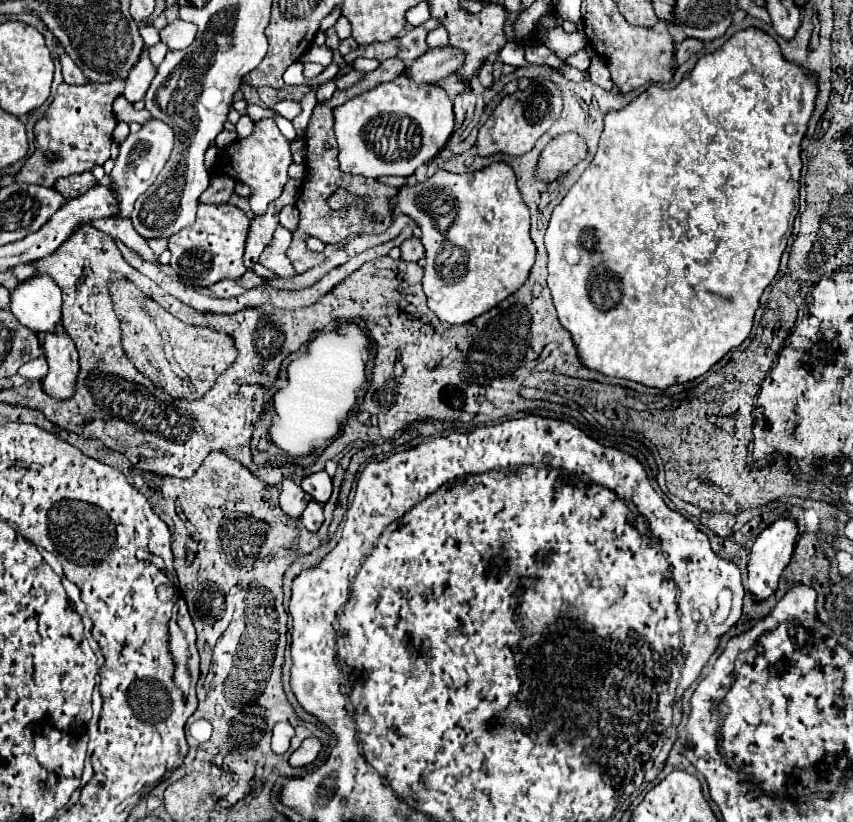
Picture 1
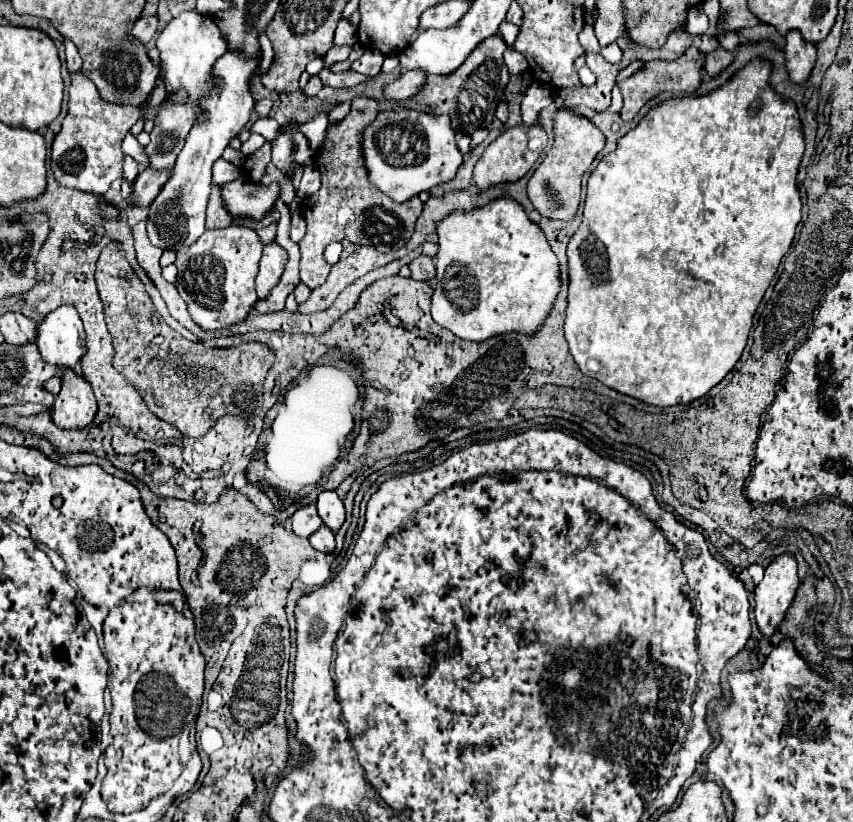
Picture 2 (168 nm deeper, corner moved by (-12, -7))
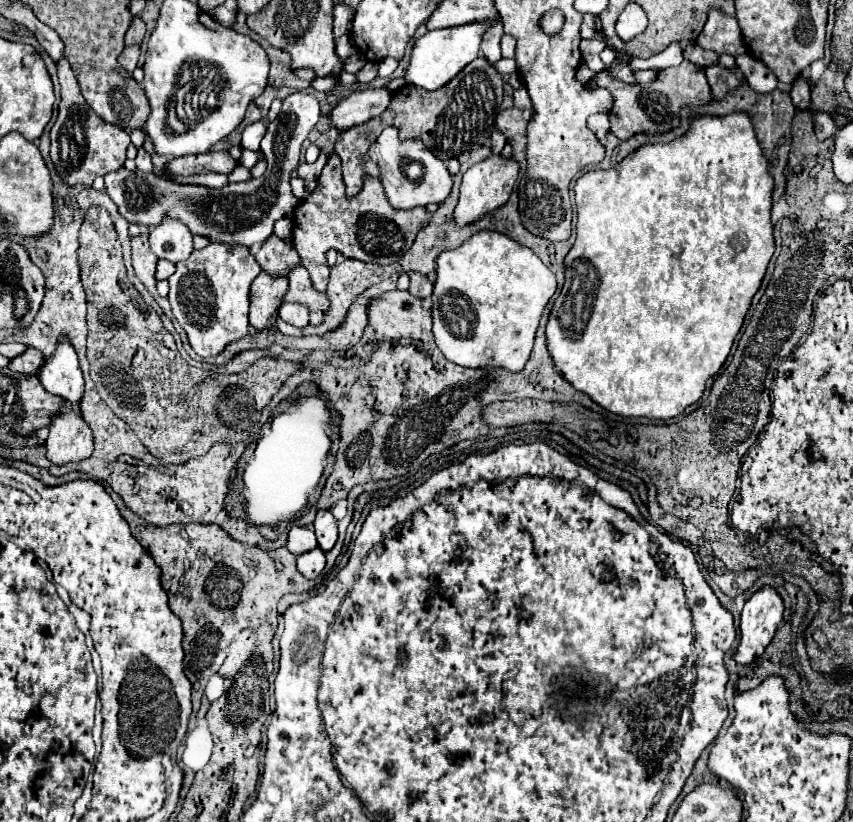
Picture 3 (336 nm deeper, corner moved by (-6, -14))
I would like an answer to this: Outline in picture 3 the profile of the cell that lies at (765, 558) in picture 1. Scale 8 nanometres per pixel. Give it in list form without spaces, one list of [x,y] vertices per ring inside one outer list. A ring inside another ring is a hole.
[[[770,586],[754,592],[740,614],[740,642],[734,652],[736,664],[750,664],[762,656],[782,622],[782,598]]]

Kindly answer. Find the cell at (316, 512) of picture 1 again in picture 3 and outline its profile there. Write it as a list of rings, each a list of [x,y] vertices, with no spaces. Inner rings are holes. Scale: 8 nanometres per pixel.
[[[314,548],[312,552],[298,556],[298,570],[308,580],[316,578],[324,570],[324,564],[326,564],[326,558],[324,558],[324,552],[320,548]]]

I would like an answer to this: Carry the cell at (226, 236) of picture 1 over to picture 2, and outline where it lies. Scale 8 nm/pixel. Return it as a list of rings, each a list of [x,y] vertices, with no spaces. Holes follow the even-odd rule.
[[[232,223],[224,229],[204,231],[202,237],[194,245],[188,245],[186,249],[178,251],[178,257],[174,263],[178,267],[176,289],[178,289],[180,297],[188,303],[190,317],[198,325],[202,325],[202,329],[220,329],[220,327],[238,323],[248,315],[248,311],[252,309],[252,305],[258,299],[258,295],[254,291],[254,277],[258,273],[258,261],[262,255],[262,247],[264,245],[262,245],[262,241],[258,241],[258,233],[254,229]]]

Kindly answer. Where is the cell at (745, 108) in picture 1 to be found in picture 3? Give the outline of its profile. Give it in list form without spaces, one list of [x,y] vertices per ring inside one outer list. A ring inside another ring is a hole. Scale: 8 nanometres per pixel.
[[[728,114],[722,118],[702,116],[692,120],[686,136],[676,138],[670,144],[646,144],[640,150],[626,156],[612,170],[596,170],[584,174],[576,182],[576,242],[566,254],[566,282],[560,296],[554,300],[554,306],[546,324],[546,348],[554,362],[556,372],[568,380],[578,392],[588,394],[604,410],[618,416],[644,416],[654,420],[668,420],[686,410],[696,402],[706,386],[706,380],[712,378],[724,360],[730,354],[736,334],[742,328],[744,316],[752,304],[754,294],[758,292],[766,266],[774,254],[774,238],[770,224],[772,210],[772,176],[768,174],[768,160],[762,154],[762,148],[756,140],[756,132],[746,114]]]

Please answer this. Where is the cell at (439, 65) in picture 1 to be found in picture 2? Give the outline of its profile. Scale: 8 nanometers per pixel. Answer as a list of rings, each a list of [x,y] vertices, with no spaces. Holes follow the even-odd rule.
[[[416,69],[414,71],[406,71],[404,75],[400,75],[394,83],[390,83],[386,87],[386,97],[394,99],[394,101],[408,99],[414,93],[418,93],[418,89],[422,89],[422,85],[426,83],[426,77],[428,77],[426,73],[418,73]]]

